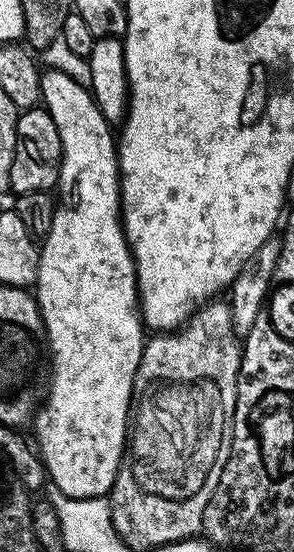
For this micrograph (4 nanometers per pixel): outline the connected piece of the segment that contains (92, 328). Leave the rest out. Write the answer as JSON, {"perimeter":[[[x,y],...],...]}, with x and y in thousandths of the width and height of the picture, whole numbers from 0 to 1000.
{"perimeter":[[[156,125],[143,132],[139,185],[150,197],[167,201],[173,217],[187,217],[187,232],[201,232],[207,310],[194,321],[187,339],[187,351],[201,364],[190,368],[180,384],[173,420],[133,446],[139,462],[133,464],[133,493],[119,513],[126,554],[139,562],[139,578],[153,589],[160,641],[173,650],[173,690],[160,699],[160,719],[129,741],[105,772],[109,777],[126,777],[119,808],[136,821],[143,837],[153,841],[163,871],[170,875],[184,873],[204,893],[245,902],[357,902],[384,884],[398,850],[412,846],[412,828],[425,824],[425,804],[439,777],[439,726],[452,716],[459,674],[473,667],[480,639],[500,618],[500,605],[486,596],[480,563],[466,545],[466,487],[452,476],[452,460],[439,455],[439,438],[425,433],[425,413],[412,406],[412,310],[398,306],[398,257],[391,255],[388,230],[354,214],[350,203],[330,194],[327,181],[316,179],[316,172],[306,168],[306,158],[241,145],[241,138],[228,138],[221,130]]]}

